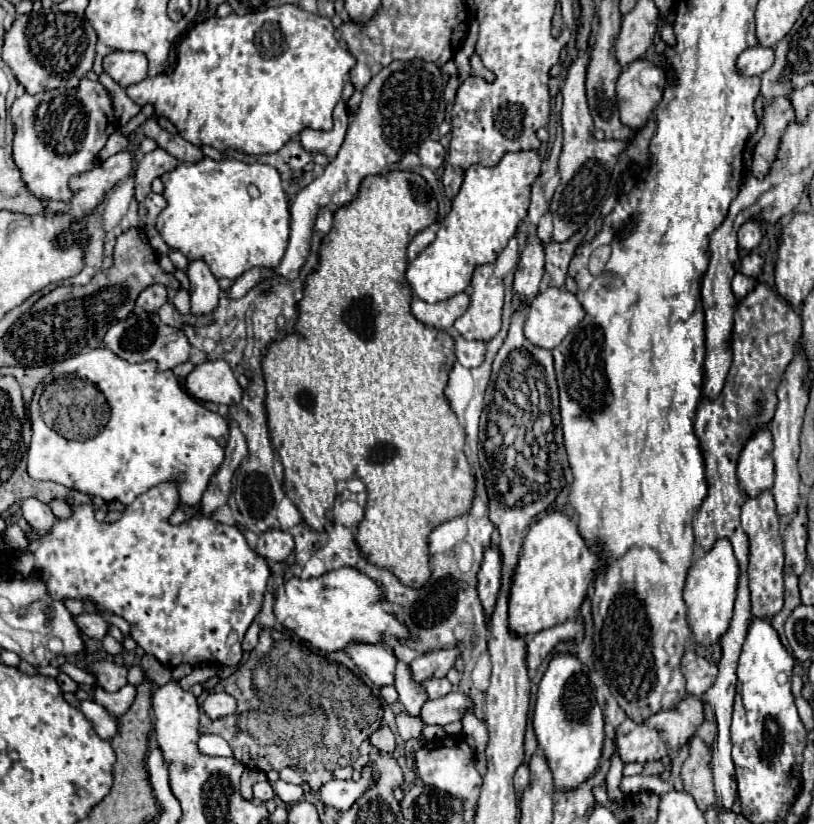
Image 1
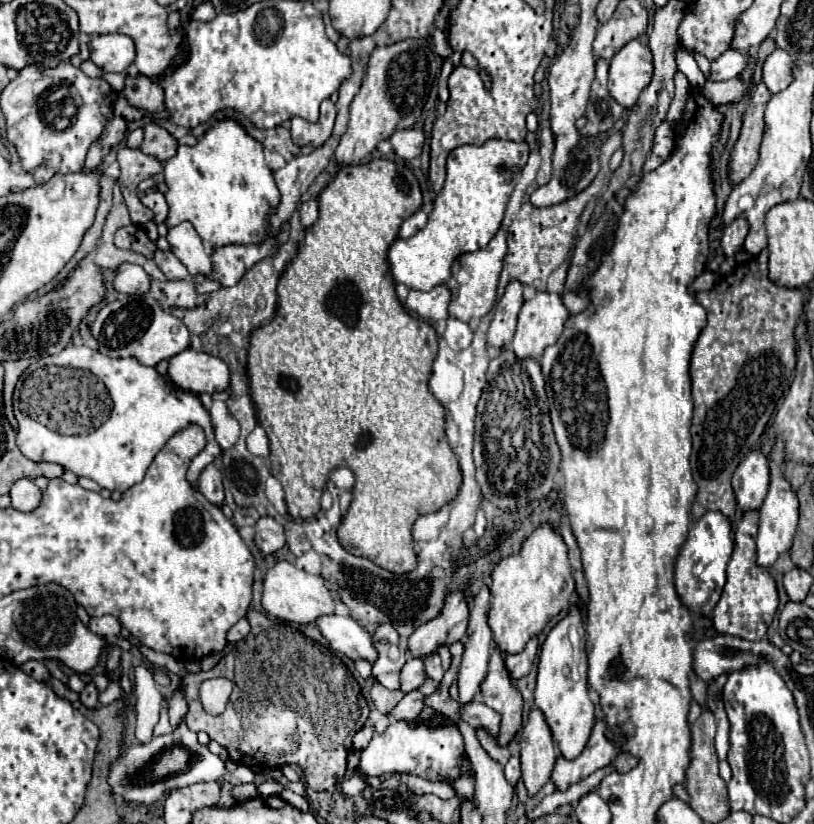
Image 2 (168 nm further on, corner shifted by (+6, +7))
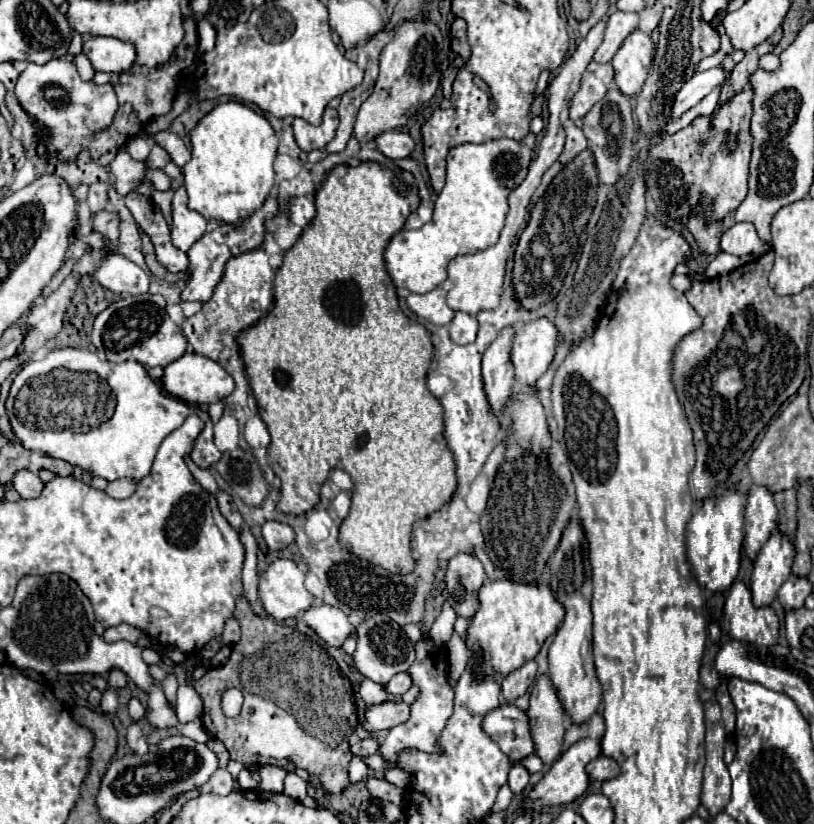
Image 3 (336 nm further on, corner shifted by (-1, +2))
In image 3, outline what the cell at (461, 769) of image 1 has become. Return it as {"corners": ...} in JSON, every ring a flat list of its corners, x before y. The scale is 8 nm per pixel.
{"corners":[[422,636,416,644,416,660,408,668,408,676,412,678,412,684,420,690,420,696,410,706,410,718,404,724,394,726,388,736,382,740,380,754,384,760,390,762,390,766,396,766,396,756,404,748,416,748,422,752,434,752,436,750,436,736,440,734,440,728,444,728,448,716,452,716,452,700,454,700,454,688,448,682,448,654,440,652,442,648,436,646,436,642,430,636]]}

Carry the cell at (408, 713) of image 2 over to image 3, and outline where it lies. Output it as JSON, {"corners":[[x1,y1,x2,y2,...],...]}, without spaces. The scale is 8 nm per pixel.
{"corners":[[382,702,382,704,374,704,368,706,364,712,364,720,362,726,368,732,378,732,378,730,390,730,396,724,402,724,404,720,408,720,408,704,404,702]]}

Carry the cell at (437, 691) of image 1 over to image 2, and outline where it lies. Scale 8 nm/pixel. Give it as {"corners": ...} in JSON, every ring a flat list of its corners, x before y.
{"corners":[[409,659,401,671,401,691,409,693,413,689,419,689,427,679,425,665,421,659]]}

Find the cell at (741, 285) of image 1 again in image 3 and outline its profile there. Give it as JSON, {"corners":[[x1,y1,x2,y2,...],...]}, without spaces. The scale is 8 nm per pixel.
{"corners":[[744,222,744,224,734,224,730,226,722,238,720,238,720,248,724,252,730,252,730,254,736,254,736,256,746,256,746,254,752,254,752,256,762,256,764,252,772,250,772,244,770,242,764,242,758,238,756,230,752,224]]}

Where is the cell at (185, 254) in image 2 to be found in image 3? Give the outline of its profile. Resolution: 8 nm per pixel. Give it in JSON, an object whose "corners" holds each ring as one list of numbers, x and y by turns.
{"corners":[[180,186,172,196,172,244,184,252,206,232,206,218,200,212,190,210,186,202,188,202,186,190]]}

